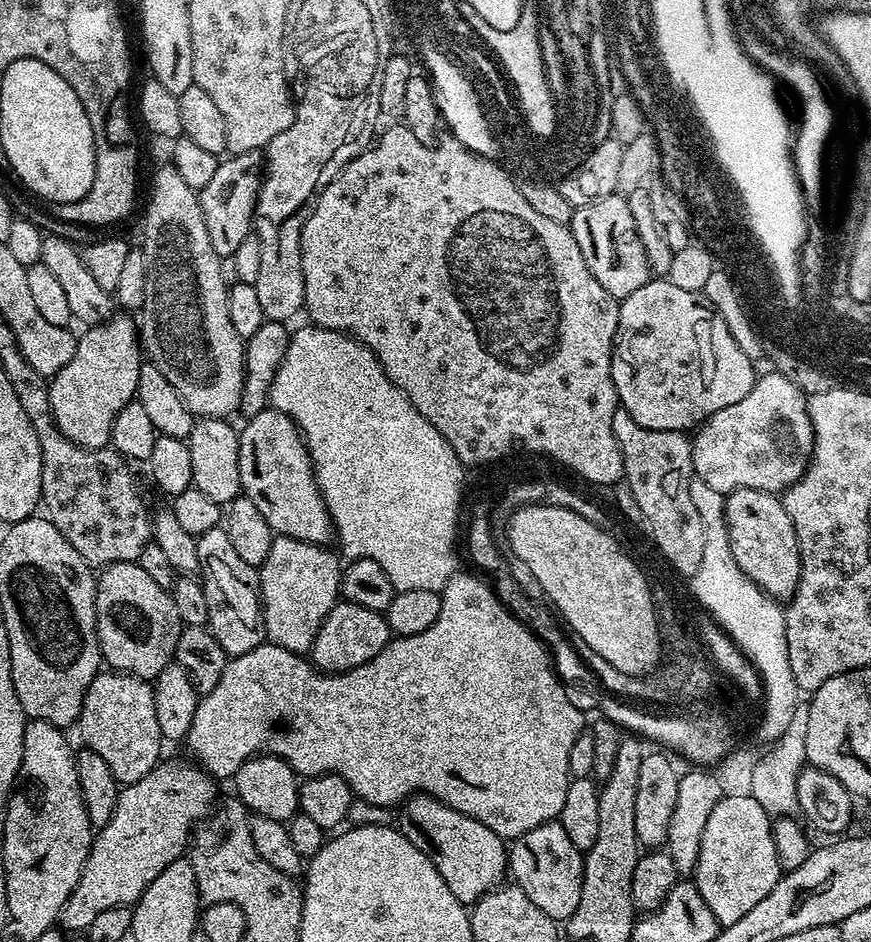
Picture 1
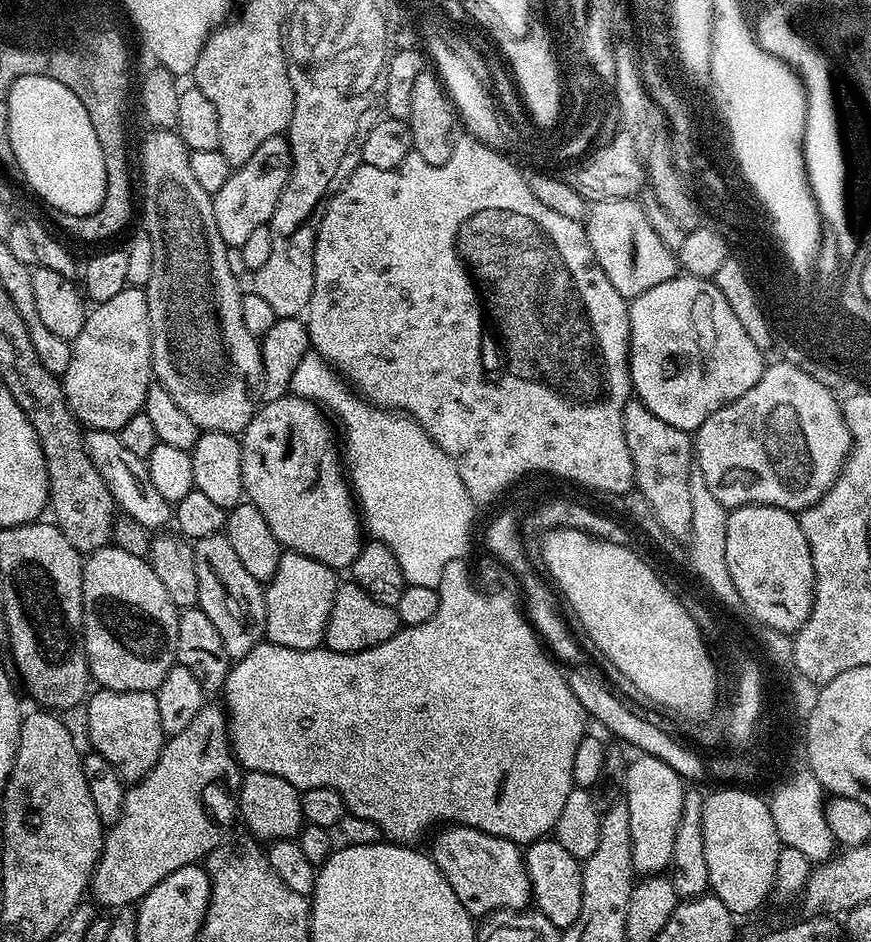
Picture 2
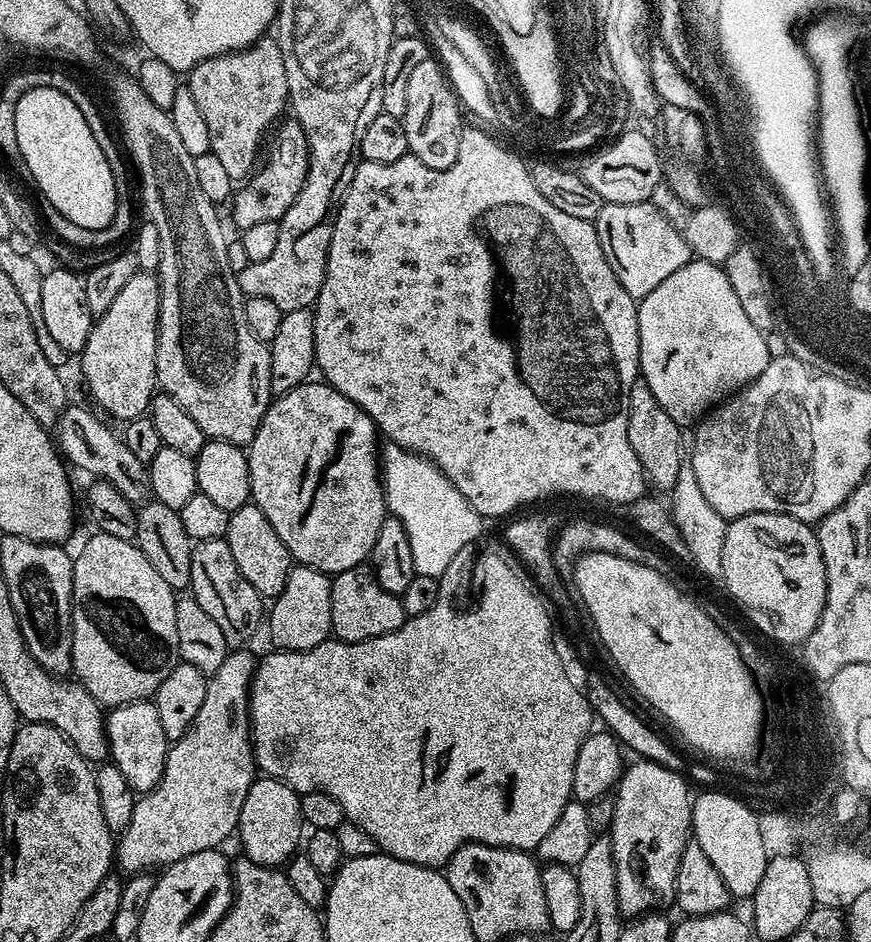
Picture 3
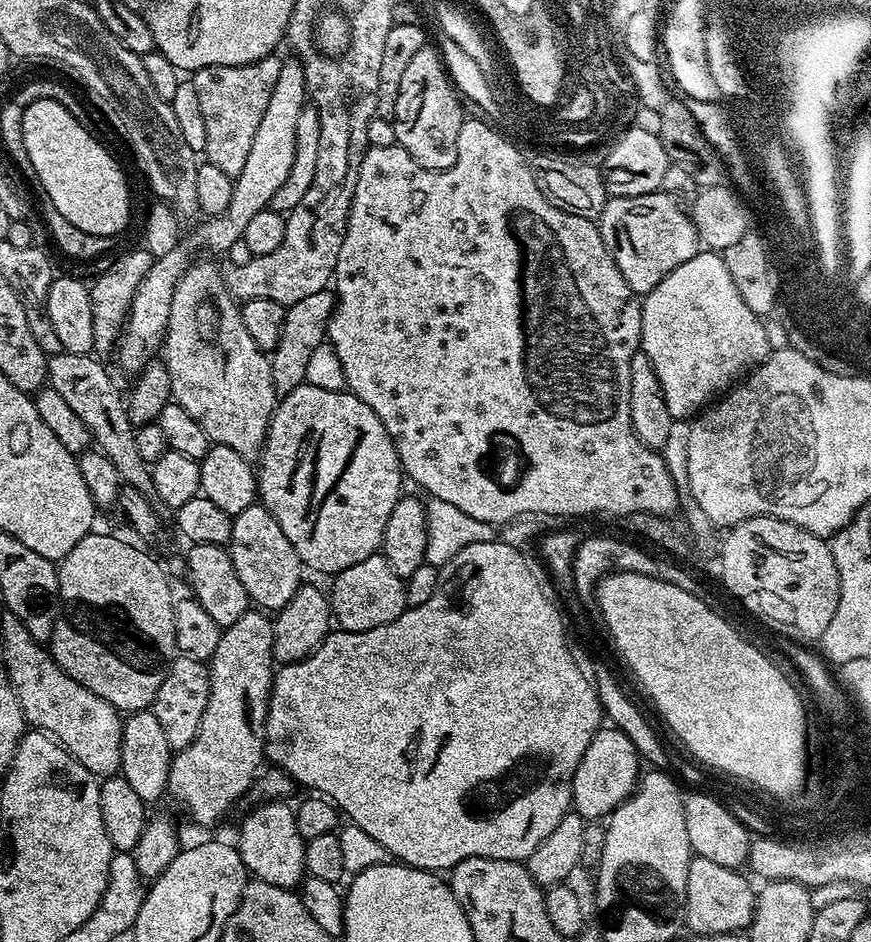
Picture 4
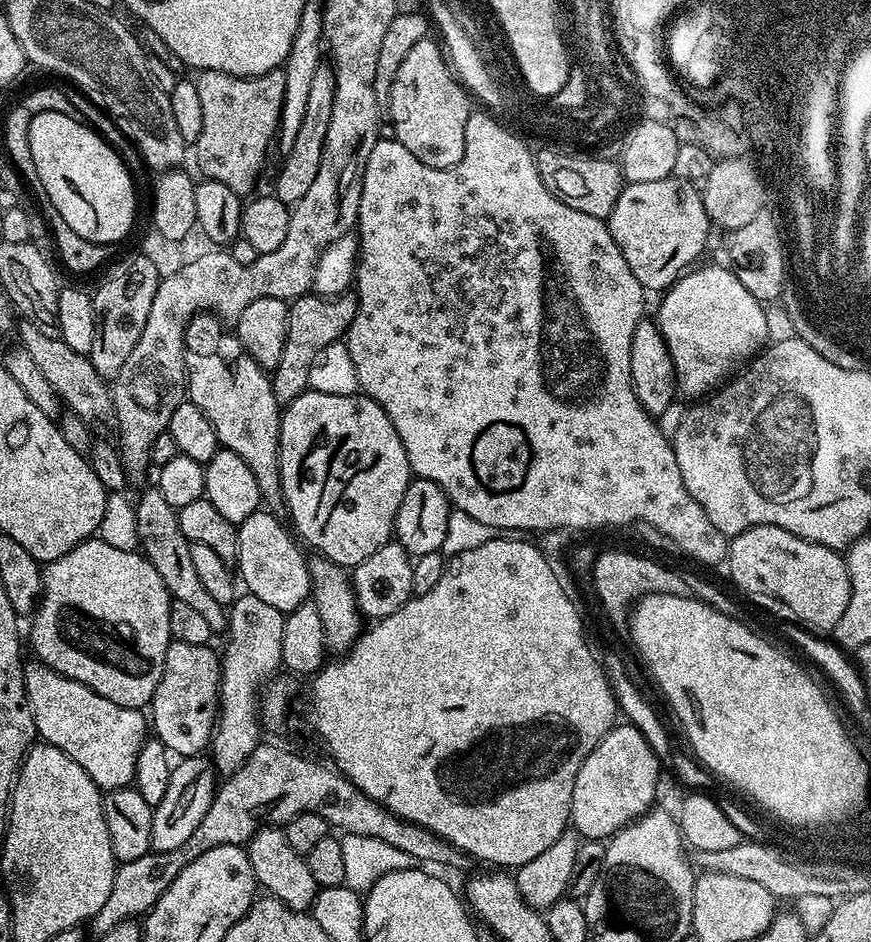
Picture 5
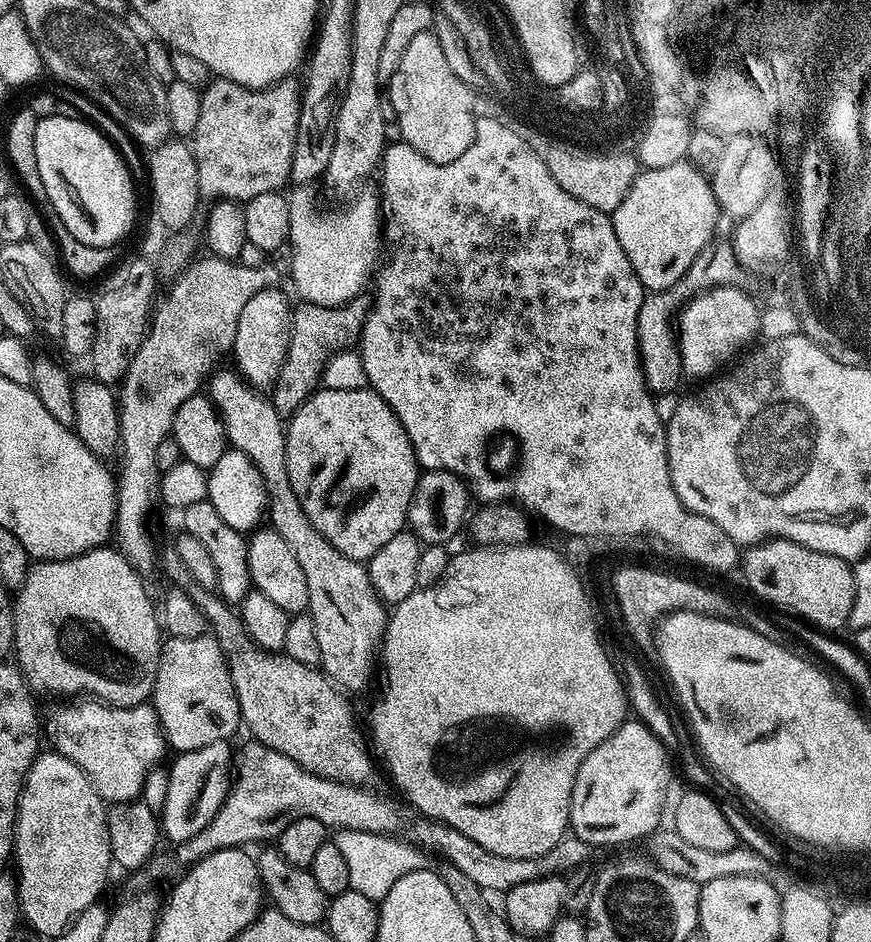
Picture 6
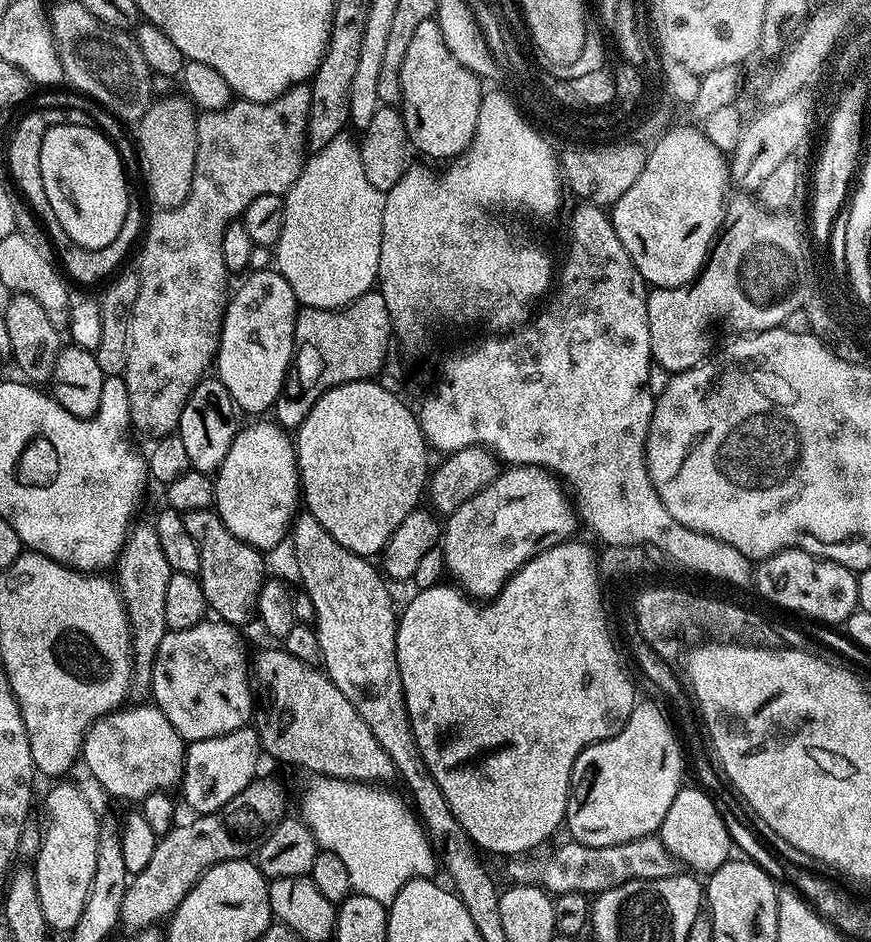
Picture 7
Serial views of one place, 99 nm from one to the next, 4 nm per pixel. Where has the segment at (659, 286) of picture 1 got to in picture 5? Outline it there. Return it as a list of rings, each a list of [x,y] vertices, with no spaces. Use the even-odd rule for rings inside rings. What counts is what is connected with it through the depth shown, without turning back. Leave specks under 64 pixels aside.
[[[700,267],[685,271],[663,293],[658,315],[658,327],[676,371],[676,391],[681,397],[707,397],[769,343],[765,305],[738,282],[731,267]]]

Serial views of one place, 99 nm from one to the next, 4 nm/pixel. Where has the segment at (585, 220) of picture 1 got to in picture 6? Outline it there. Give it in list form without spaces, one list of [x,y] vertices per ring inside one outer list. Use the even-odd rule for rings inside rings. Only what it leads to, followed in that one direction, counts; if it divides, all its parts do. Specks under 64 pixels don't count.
[[[691,162],[641,171],[630,186],[626,198],[622,198],[615,212],[611,213],[614,234],[618,234],[618,242],[622,242],[626,258],[630,258],[630,266],[634,266],[645,289],[653,292],[674,286],[684,277],[694,258],[698,258],[698,254],[713,243],[712,231],[716,228],[716,219],[721,219],[721,216],[709,177]]]

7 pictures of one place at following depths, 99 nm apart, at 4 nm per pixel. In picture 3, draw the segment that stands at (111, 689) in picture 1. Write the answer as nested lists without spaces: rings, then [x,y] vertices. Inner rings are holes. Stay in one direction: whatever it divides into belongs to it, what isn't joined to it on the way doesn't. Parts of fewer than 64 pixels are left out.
[[[146,699],[136,700],[133,704],[115,705],[107,713],[104,729],[108,735],[108,756],[111,763],[116,764],[118,770],[122,770],[122,778],[130,782],[132,791],[143,794],[154,790],[154,786],[158,786],[162,778],[170,747],[166,730],[162,730],[162,721],[158,718],[155,703]]]

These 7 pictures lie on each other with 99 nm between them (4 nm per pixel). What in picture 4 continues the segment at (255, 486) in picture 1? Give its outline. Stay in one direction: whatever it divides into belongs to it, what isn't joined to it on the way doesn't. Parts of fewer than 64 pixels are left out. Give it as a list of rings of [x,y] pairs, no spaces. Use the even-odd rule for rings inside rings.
[[[305,382],[299,384],[295,390],[286,394],[277,403],[268,427],[268,437],[264,439],[264,450],[258,457],[258,500],[270,510],[270,514],[274,514],[286,538],[290,538],[290,546],[298,550],[298,558],[305,569],[312,571],[313,568],[316,572],[335,574],[346,570],[346,566],[354,566],[354,562],[362,562],[362,558],[377,555],[384,543],[386,522],[390,522],[390,514],[394,514],[394,506],[402,495],[400,480],[402,481],[400,459],[390,434],[386,434],[386,426],[382,426],[382,418],[378,418],[378,414],[374,414],[374,410],[370,410],[370,406],[366,406],[366,402],[362,402],[362,398],[358,398],[353,392],[347,390],[339,392],[336,388],[323,388],[320,384]]]

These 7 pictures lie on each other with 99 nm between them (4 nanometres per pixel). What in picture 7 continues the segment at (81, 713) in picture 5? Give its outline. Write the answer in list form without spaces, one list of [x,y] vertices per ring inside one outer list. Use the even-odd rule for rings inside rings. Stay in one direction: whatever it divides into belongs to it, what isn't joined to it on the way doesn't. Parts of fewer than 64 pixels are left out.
[[[148,704],[109,712],[84,733],[82,764],[110,795],[120,800],[139,802],[151,792],[172,790],[184,779],[186,741],[170,726],[160,708]]]

